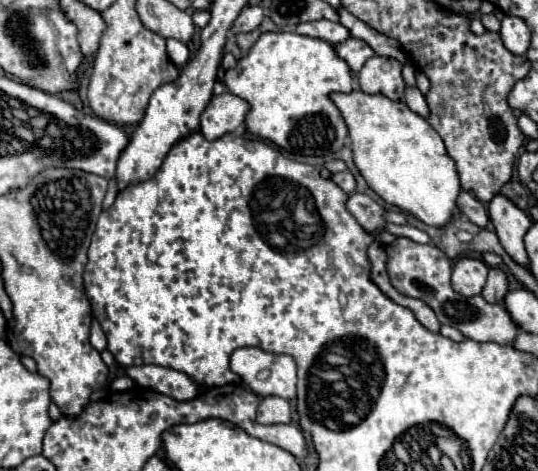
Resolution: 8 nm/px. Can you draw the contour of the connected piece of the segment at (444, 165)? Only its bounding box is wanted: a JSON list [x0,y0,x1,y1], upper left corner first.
[329,90,461,226]

